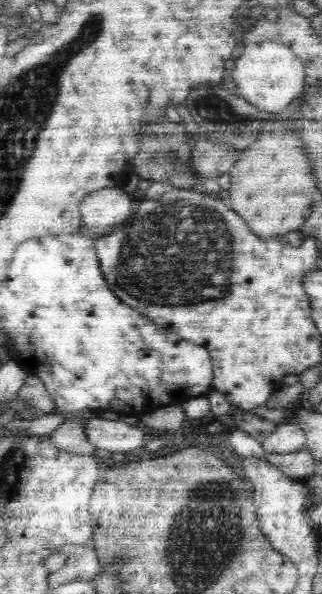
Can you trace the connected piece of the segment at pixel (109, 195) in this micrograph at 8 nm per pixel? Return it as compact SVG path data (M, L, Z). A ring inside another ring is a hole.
M107 188L89 194L80 206L84 227L102 229L106 235L120 227L132 213L132 199L123 188Z

